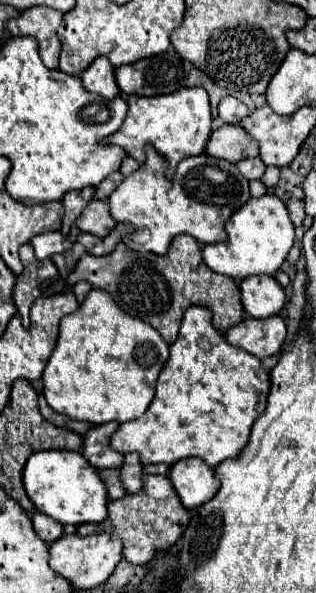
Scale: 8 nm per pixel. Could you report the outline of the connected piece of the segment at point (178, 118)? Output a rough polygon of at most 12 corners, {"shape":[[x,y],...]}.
{"shape":[[203,87],[127,97],[103,145],[143,163],[151,143],[169,161],[205,153],[211,107]]}

